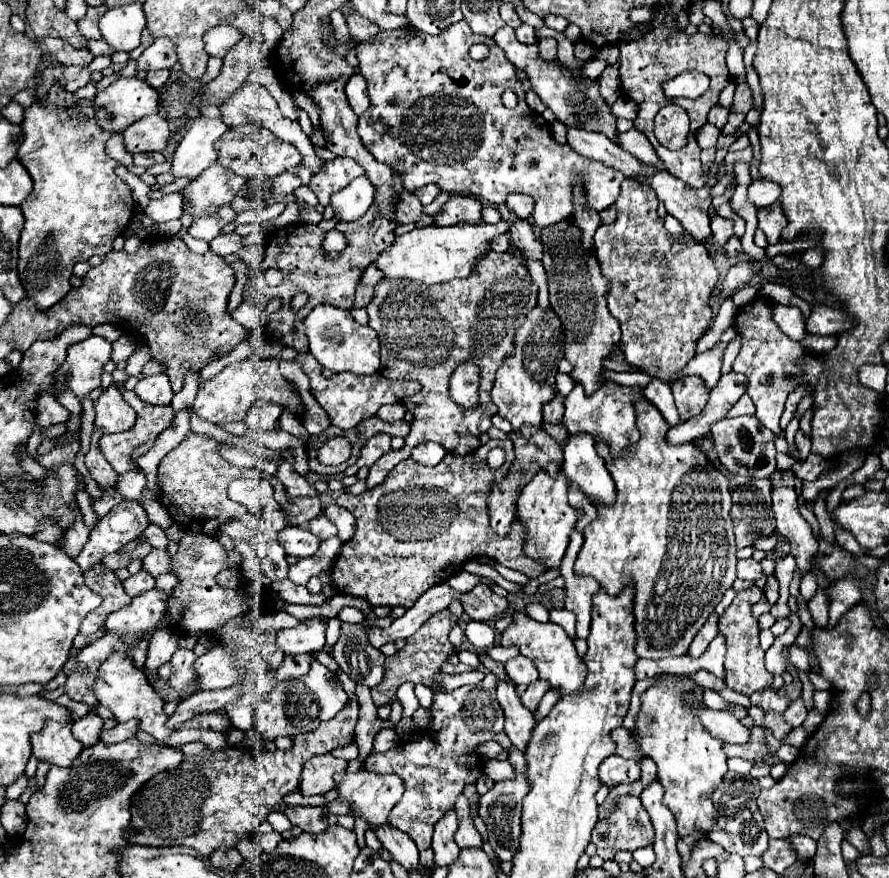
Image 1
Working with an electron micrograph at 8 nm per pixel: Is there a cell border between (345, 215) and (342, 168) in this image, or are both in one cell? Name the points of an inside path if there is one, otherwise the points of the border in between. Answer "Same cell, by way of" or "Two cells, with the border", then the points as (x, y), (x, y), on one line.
Two cells, with the border (329, 207), (331, 196), (335, 192), (345, 188), (351, 180), (364, 175)

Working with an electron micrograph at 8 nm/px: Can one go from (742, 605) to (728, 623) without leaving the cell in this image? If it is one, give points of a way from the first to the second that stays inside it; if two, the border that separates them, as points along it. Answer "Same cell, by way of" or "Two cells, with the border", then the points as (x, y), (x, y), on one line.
Same cell, by way of (737, 616)

